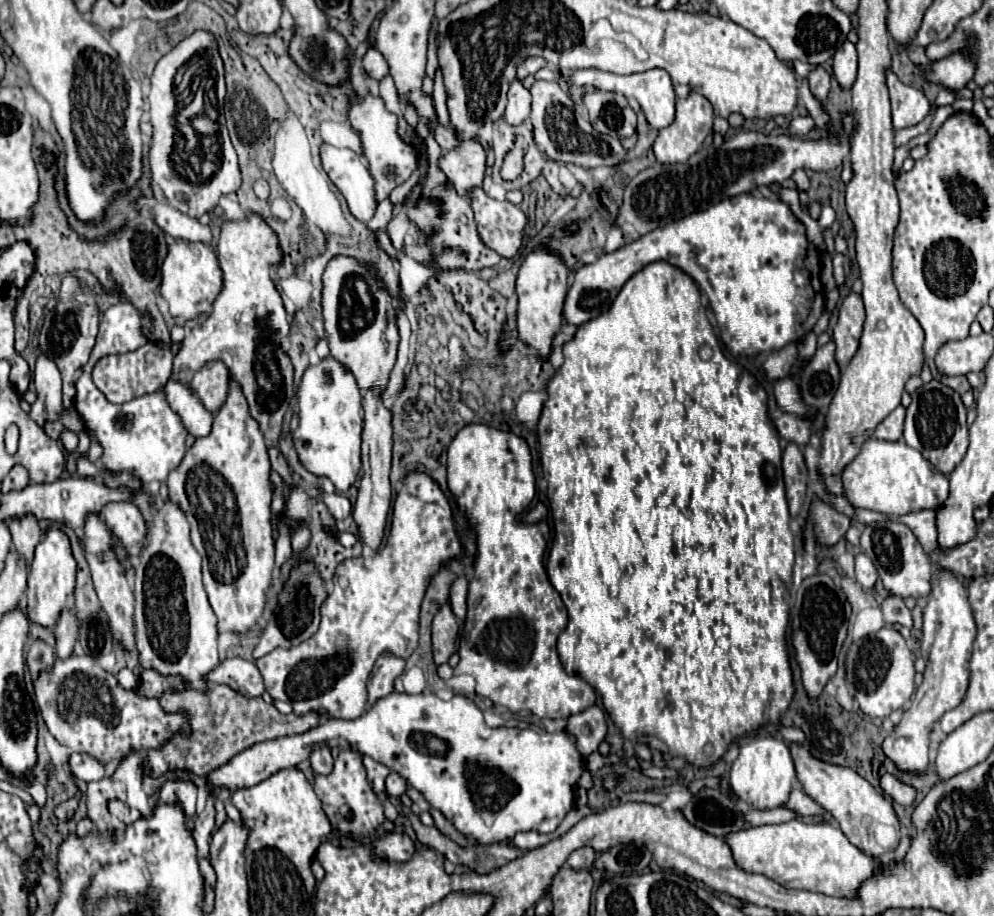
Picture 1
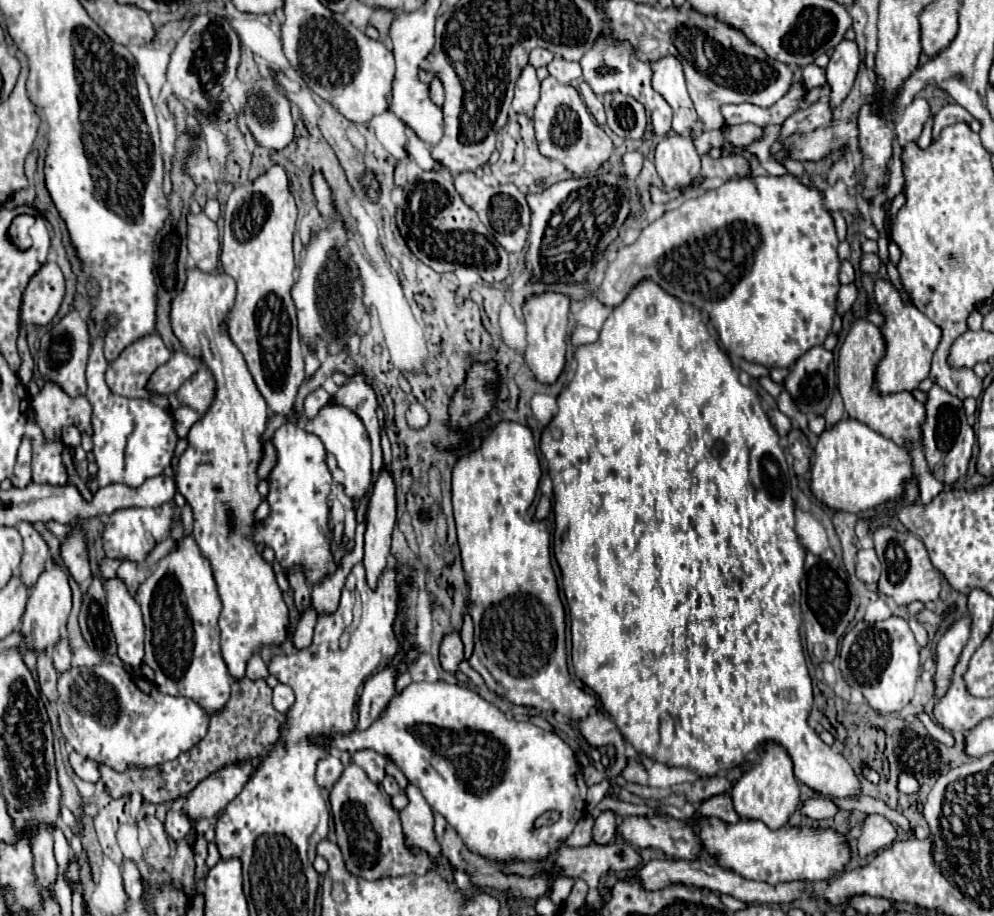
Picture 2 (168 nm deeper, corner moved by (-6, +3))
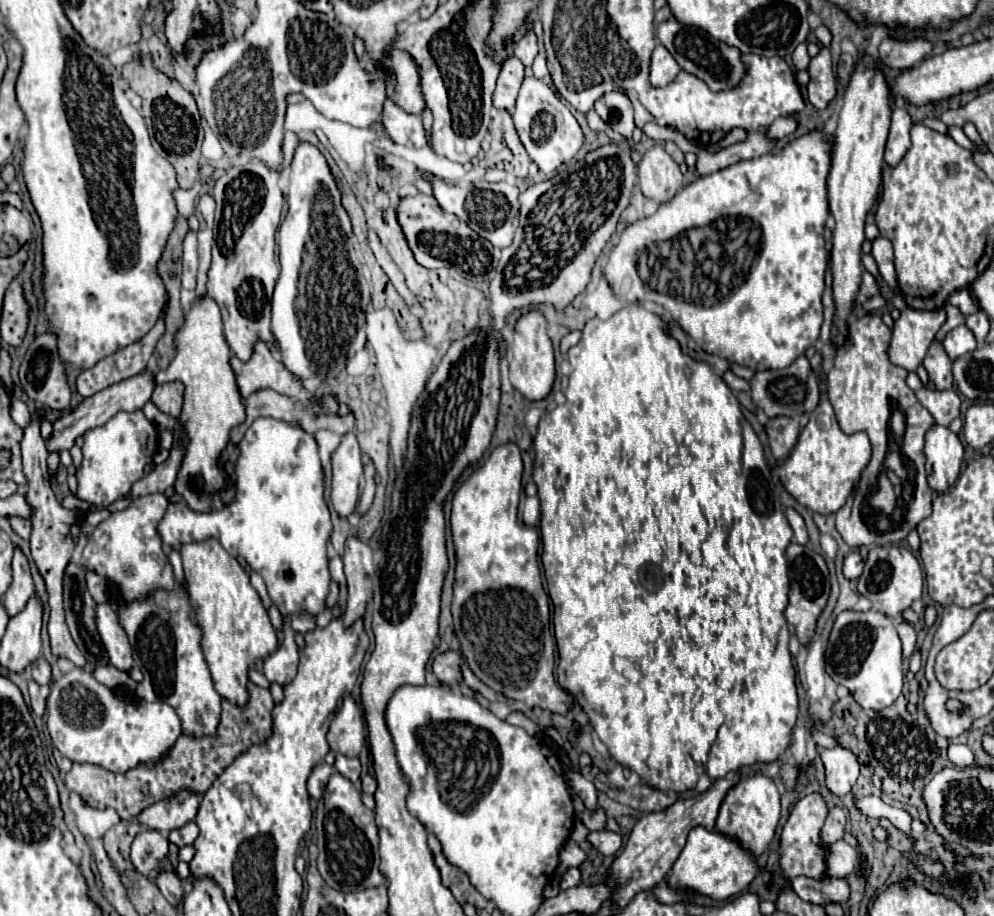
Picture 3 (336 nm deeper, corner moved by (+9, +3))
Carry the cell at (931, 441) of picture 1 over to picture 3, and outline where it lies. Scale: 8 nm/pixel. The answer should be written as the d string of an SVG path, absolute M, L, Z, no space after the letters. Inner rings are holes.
M933 425L925 437L927 481L937 493L945 493L959 477L963 463L963 443L947 427Z

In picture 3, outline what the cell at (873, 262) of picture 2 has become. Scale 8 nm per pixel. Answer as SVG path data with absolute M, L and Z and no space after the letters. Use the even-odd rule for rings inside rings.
M863 271L861 293L863 293L863 297L865 297L865 299L871 299L871 297L875 297L875 295L879 295L879 293L881 293L877 279L875 279L875 277L873 277L869 271Z

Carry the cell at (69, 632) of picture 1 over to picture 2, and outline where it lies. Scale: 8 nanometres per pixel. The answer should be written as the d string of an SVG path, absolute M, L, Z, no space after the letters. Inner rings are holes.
M64 635L52 649L52 659L54 659L54 667L58 671L66 671L70 669L70 661L72 661L72 651L70 651L70 641Z

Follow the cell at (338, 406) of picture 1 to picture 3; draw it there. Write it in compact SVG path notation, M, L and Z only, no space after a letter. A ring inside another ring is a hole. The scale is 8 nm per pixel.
M347 433L331 457L333 461L333 487L331 503L341 519L355 513L359 503L359 479L363 473L361 449L353 433Z

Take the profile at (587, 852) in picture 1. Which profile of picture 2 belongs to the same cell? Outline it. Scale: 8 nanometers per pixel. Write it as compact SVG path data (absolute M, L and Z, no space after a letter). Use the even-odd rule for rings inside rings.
M606 811L596 819L592 839L596 845L604 845L604 843L610 843L614 833L616 833L616 815L612 811Z

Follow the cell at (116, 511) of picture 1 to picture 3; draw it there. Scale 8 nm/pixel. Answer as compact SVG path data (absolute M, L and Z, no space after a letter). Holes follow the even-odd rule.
M163 493L137 497L133 505L113 513L107 521L97 525L91 533L91 539L87 539L81 555L81 567L103 575L113 587L119 587L117 593L125 603L133 603L157 589L171 591L175 587L171 563L163 553L161 539L157 535L157 523L165 513L165 507L167 497Z

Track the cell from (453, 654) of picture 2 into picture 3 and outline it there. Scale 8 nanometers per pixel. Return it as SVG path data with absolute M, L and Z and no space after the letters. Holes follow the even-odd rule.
M447 651L447 653L437 655L435 661L433 661L433 673L441 681L441 685L447 685L447 687L461 685L463 675L461 675L461 657L459 657L459 653Z

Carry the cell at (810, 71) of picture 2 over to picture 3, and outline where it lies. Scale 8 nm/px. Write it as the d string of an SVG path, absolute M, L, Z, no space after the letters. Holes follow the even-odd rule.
M799 43L795 47L795 51L793 51L793 63L795 63L795 67L799 71L803 71L803 69L809 67L809 61L811 61L811 57L807 55L807 45L805 43Z

